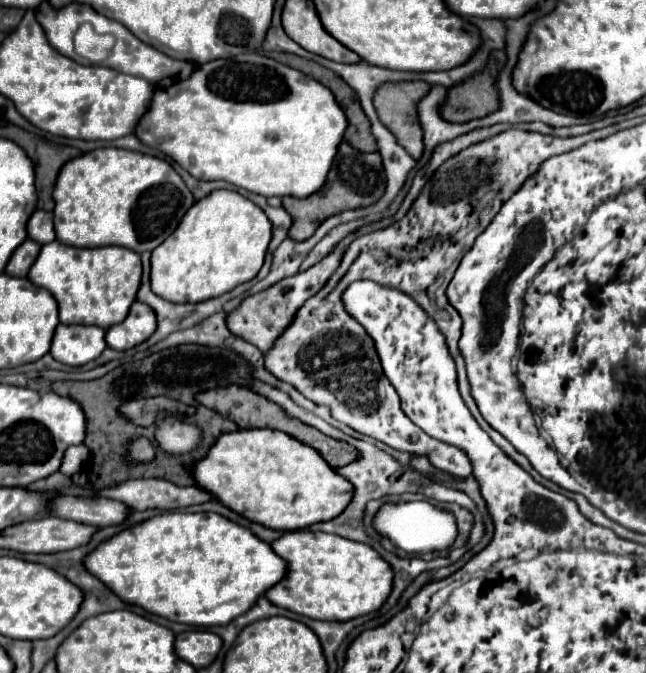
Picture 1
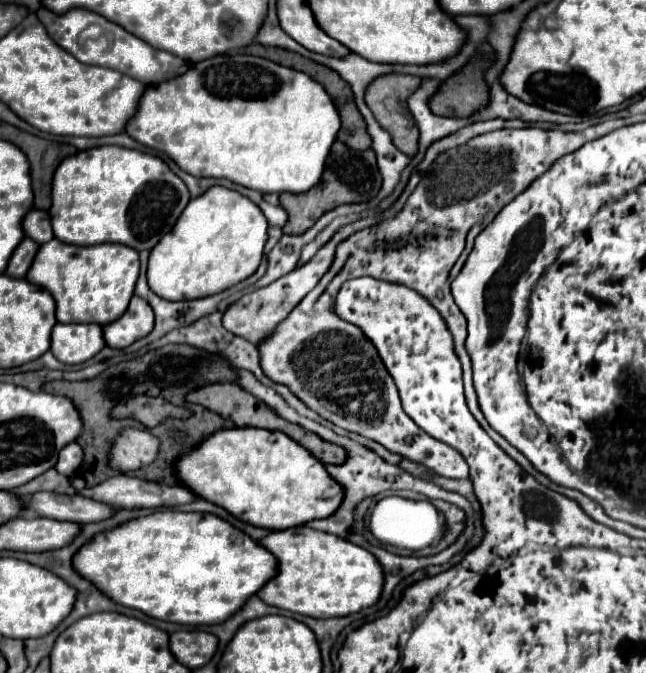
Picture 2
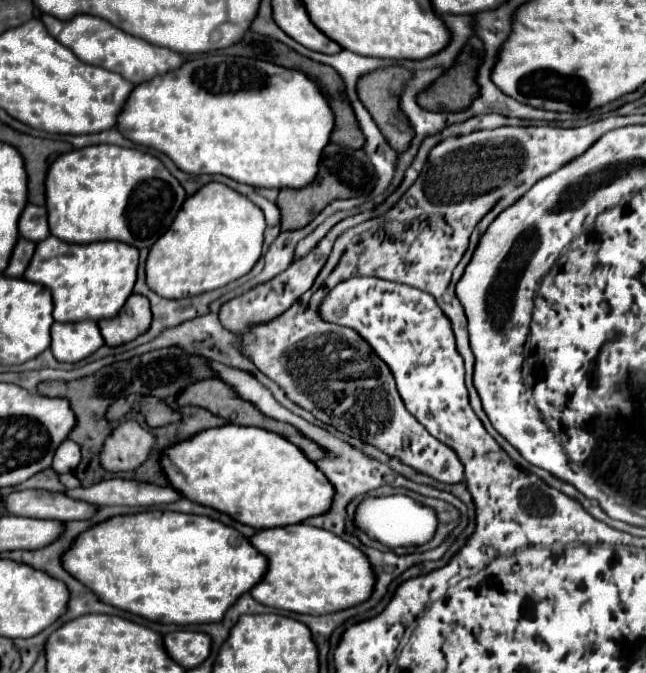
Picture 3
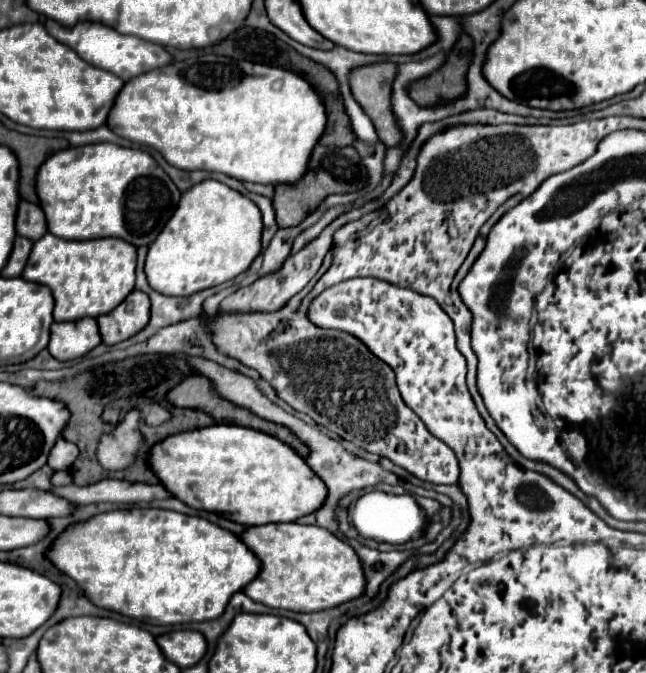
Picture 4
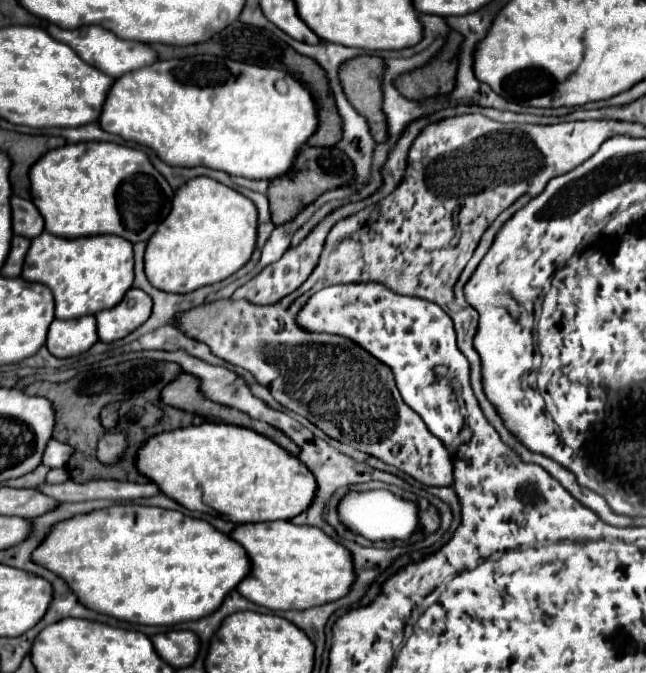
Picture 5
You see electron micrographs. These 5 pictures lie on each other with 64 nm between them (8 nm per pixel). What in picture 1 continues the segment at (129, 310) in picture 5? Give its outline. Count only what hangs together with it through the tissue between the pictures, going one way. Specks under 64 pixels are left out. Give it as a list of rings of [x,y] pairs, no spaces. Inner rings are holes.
[[[134,302],[130,314],[122,324],[112,326],[106,332],[106,342],[112,350],[130,350],[156,332],[156,314],[150,306]]]

